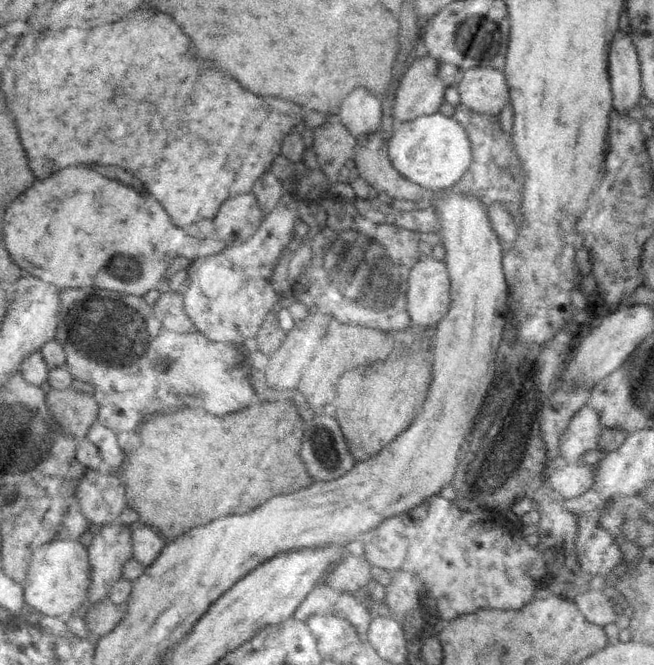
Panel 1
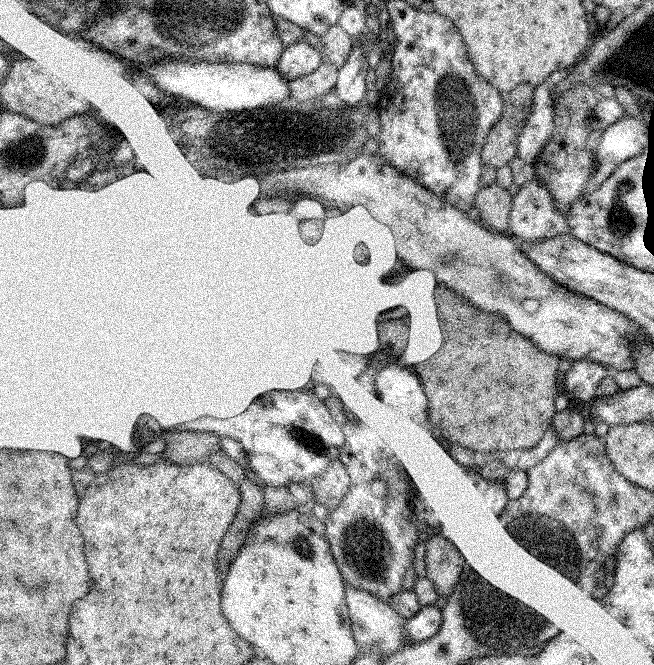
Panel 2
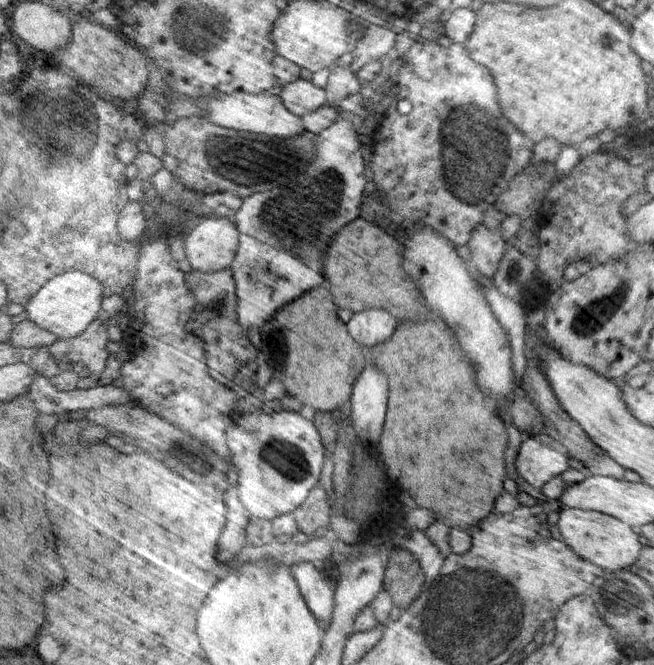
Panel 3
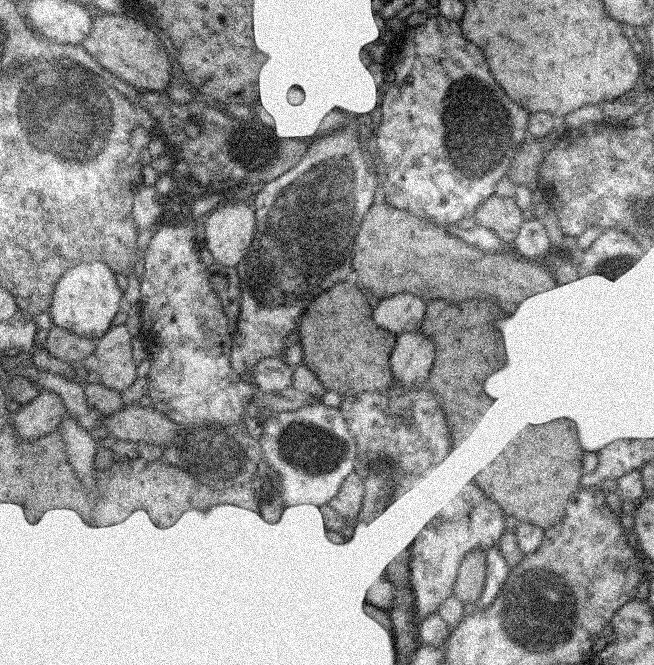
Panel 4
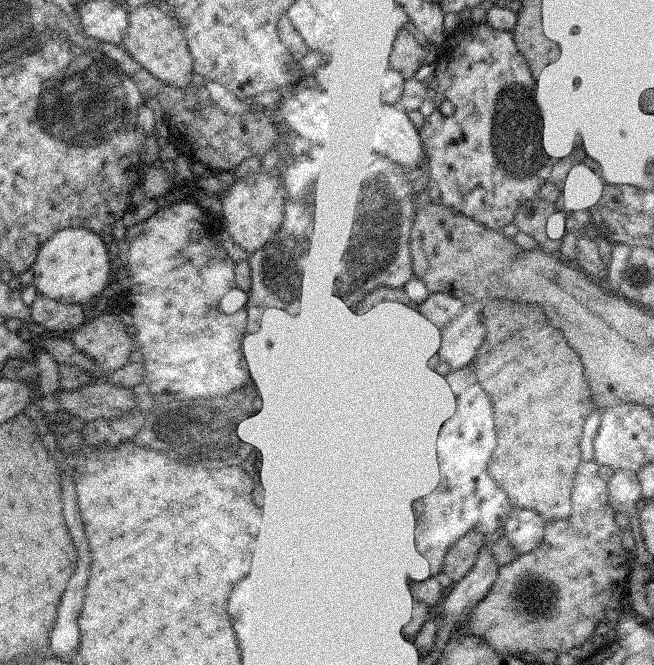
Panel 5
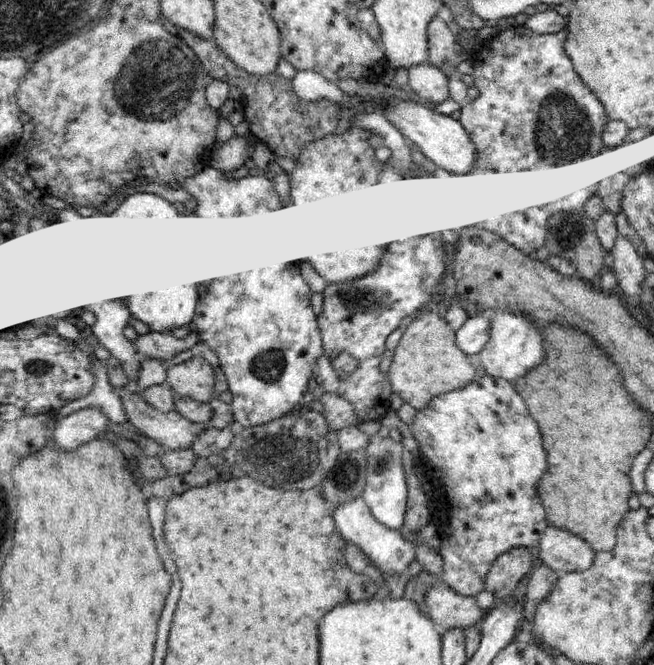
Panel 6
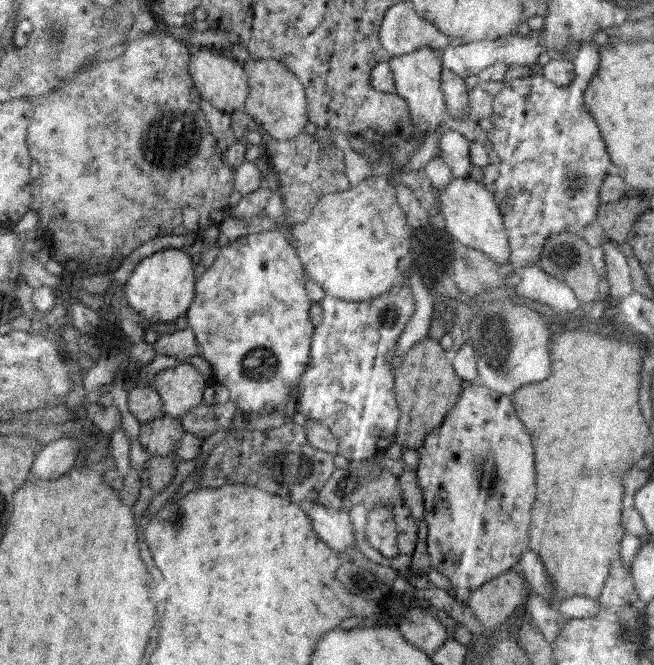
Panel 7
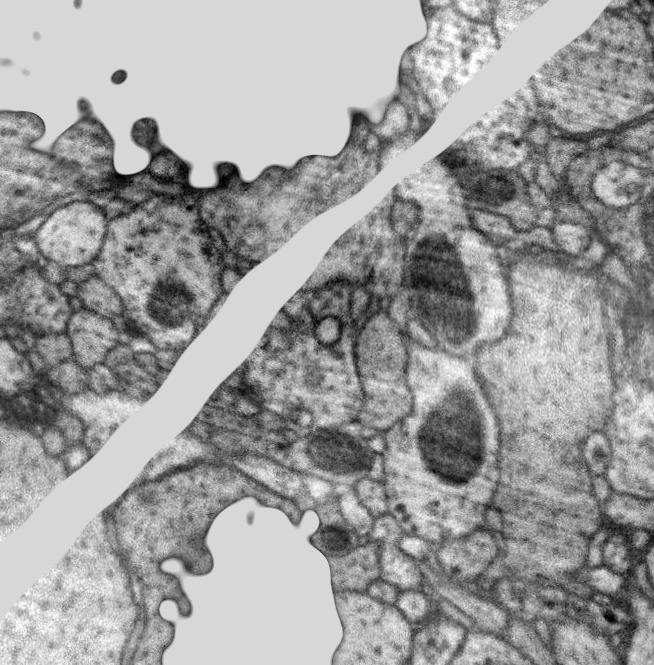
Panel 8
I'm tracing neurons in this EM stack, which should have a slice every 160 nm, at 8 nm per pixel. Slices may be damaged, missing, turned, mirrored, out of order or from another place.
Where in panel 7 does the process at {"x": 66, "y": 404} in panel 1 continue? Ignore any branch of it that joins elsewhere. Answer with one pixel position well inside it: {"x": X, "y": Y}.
{"x": 495, "y": 604}

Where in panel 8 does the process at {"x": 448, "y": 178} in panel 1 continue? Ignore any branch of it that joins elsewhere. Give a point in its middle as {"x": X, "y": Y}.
{"x": 70, "y": 238}

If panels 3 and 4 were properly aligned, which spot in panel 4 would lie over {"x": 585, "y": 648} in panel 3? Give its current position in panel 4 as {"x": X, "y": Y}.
{"x": 647, "y": 649}

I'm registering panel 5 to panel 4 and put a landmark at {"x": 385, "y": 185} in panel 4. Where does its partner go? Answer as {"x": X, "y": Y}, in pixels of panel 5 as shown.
{"x": 438, "y": 189}

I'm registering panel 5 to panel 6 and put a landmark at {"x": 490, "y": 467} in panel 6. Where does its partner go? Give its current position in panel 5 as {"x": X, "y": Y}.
{"x": 451, "y": 448}

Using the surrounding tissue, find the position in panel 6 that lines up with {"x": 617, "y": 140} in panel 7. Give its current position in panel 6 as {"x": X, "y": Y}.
{"x": 604, "y": 88}

